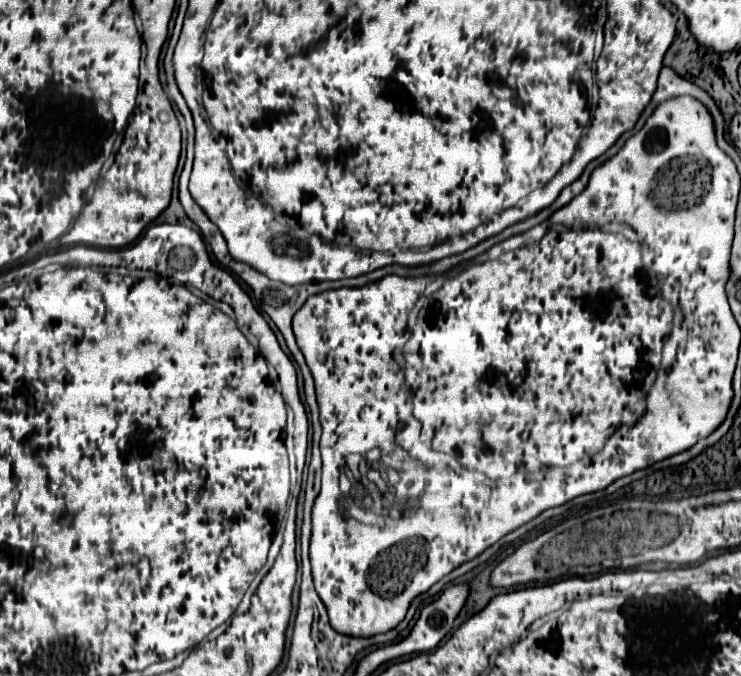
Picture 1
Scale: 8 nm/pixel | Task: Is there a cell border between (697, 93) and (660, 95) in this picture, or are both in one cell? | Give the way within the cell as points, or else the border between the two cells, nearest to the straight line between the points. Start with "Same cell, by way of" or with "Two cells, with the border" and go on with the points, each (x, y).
Same cell, by way of (671, 91)

